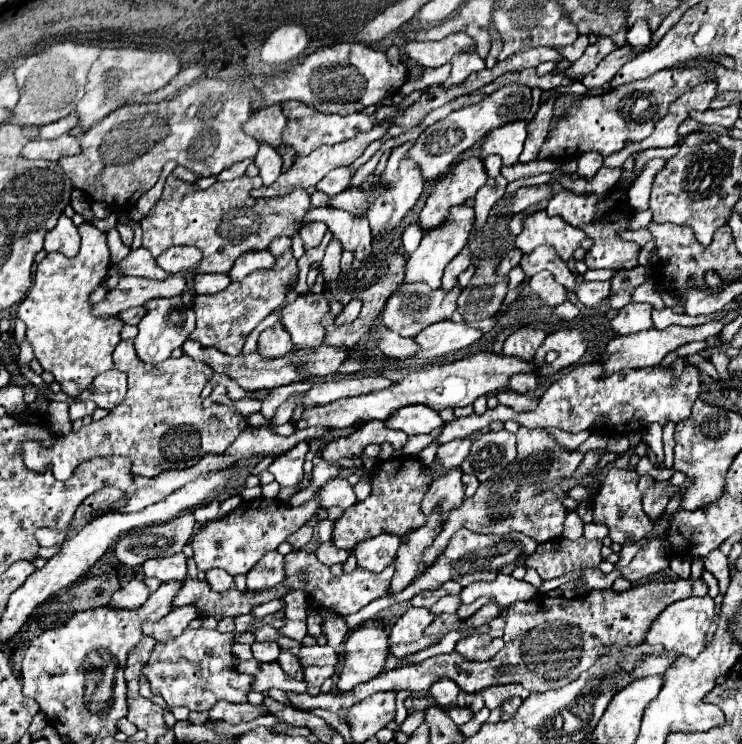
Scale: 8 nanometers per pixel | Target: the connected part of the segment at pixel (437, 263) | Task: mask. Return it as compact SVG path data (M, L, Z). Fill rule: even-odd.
M470 205L452 207L450 217L444 223L444 227L438 227L438 229L432 229L432 231L424 233L424 237L420 241L420 247L412 255L408 255L404 283L406 285L426 283L426 285L430 285L430 289L438 289L446 265L464 249L464 245L468 241L468 235L470 235L470 229L472 229L472 223L474 223L474 209Z

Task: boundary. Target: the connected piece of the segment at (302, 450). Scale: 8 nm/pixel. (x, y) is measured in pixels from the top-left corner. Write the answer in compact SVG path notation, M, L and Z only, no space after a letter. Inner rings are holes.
M304 441L296 447L292 447L292 451L286 451L284 455L278 455L274 459L274 463L268 467L268 471L280 483L280 487L296 487L296 485L302 483L302 479L304 479L302 463L304 463L304 457L306 457L308 449L310 447Z

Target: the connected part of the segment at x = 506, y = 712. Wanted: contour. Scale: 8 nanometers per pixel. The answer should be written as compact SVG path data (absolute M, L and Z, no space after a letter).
M512 697L512 699L504 701L502 703L502 719L508 721L518 711L518 707L520 707L520 697Z

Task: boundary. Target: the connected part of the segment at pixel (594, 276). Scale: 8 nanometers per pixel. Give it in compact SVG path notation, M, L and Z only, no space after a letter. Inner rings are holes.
M595 269L588 270L583 274L583 279L586 281L610 281L615 275L615 271L610 269Z

